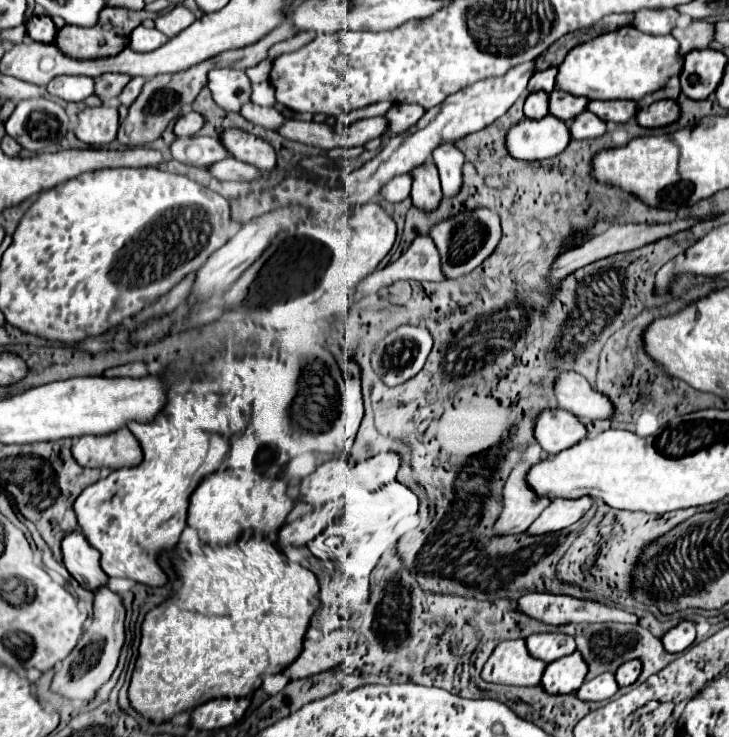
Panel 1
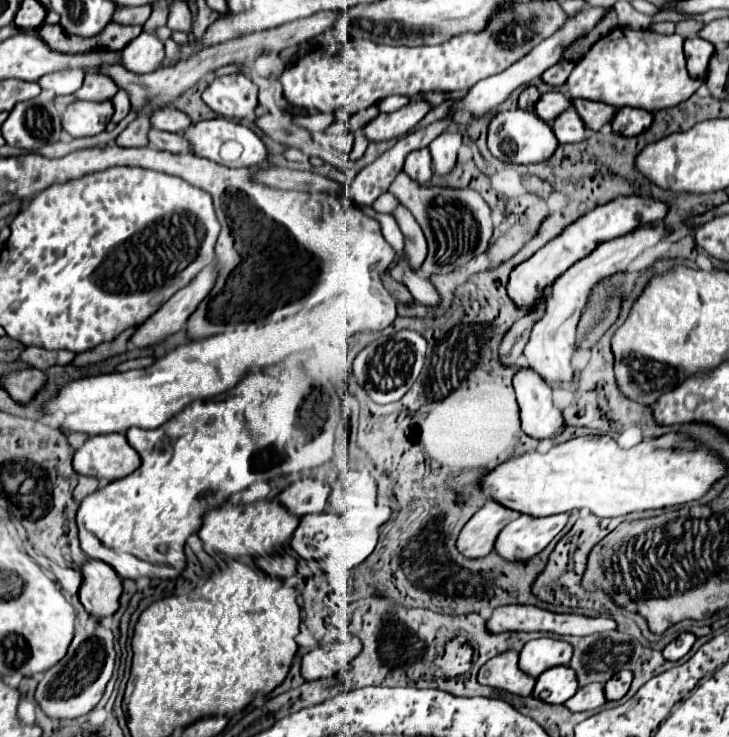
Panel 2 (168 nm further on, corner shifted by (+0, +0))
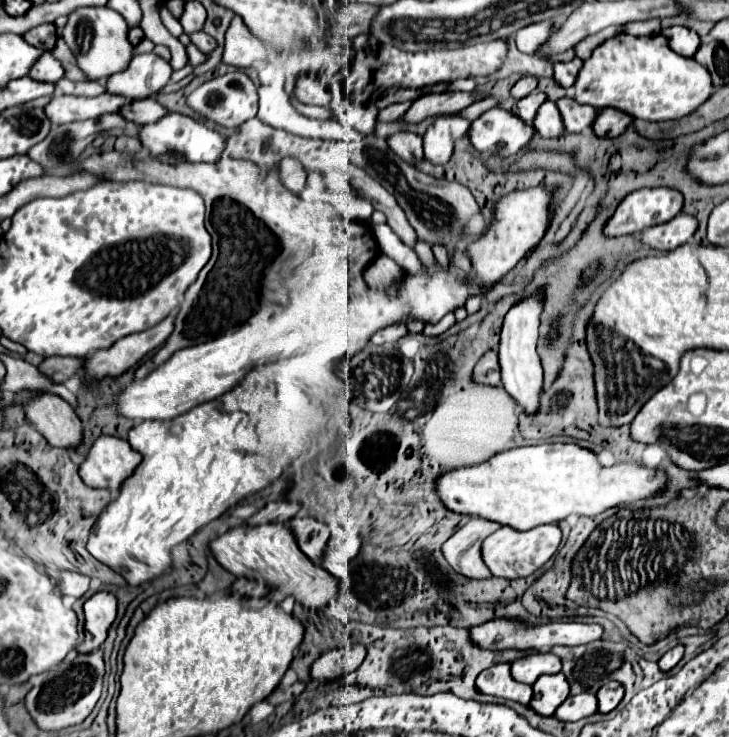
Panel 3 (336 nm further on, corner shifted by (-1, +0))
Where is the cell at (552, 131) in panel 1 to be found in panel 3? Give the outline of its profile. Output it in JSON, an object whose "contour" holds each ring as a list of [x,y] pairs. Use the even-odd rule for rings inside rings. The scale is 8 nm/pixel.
{"contour":[[[493,108],[473,120],[467,134],[477,152],[511,156],[529,144],[535,130],[533,126],[523,124],[515,114]]]}

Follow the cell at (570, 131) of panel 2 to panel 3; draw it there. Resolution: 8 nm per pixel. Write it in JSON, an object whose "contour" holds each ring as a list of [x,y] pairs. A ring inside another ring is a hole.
{"contour":[[[545,100],[541,104],[541,108],[537,110],[537,116],[533,120],[533,128],[543,138],[555,138],[555,136],[565,132],[563,126],[561,126],[561,116],[559,116],[559,110],[557,110],[555,102]]]}

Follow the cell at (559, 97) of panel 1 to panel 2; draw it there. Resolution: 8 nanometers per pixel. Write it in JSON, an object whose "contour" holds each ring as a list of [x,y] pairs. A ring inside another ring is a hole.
{"contour":[[[546,92],[540,96],[540,100],[534,106],[534,112],[548,124],[554,122],[554,118],[558,118],[564,110],[568,110],[572,106],[570,98],[566,98],[562,92]]]}

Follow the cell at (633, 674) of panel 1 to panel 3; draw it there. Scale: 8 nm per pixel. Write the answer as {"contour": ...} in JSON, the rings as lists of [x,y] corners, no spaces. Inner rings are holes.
{"contour":[[[607,682],[599,688],[597,692],[597,702],[599,702],[599,708],[597,712],[601,714],[609,714],[611,710],[617,708],[617,704],[621,702],[623,698],[623,686],[619,682]]]}

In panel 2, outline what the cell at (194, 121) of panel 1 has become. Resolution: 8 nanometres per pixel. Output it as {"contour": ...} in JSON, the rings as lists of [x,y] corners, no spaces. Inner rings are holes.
{"contour":[[[158,110],[152,116],[152,126],[164,132],[184,132],[190,126],[190,118],[180,110]]]}

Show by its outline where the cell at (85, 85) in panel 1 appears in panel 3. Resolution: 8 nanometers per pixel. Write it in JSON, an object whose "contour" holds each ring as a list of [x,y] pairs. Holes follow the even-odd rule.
{"contour":[[[43,52],[41,58],[31,66],[29,76],[33,80],[39,80],[39,82],[53,82],[53,84],[57,84],[63,78],[63,68],[53,58],[51,52]]]}

